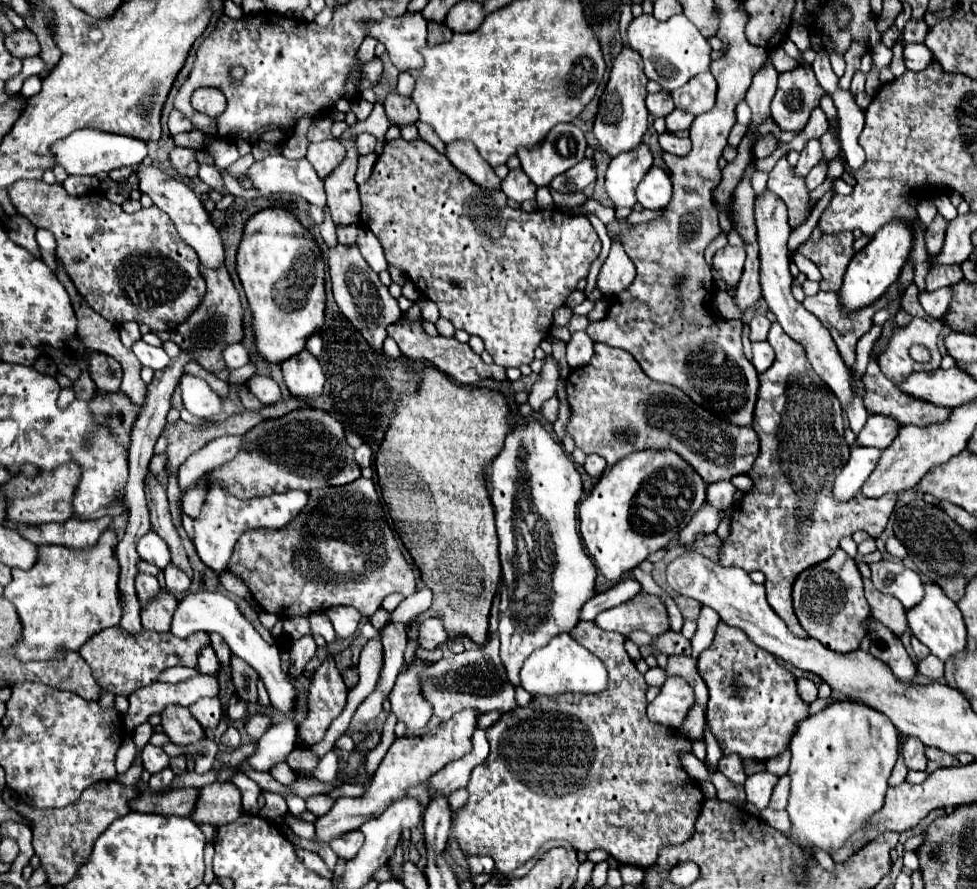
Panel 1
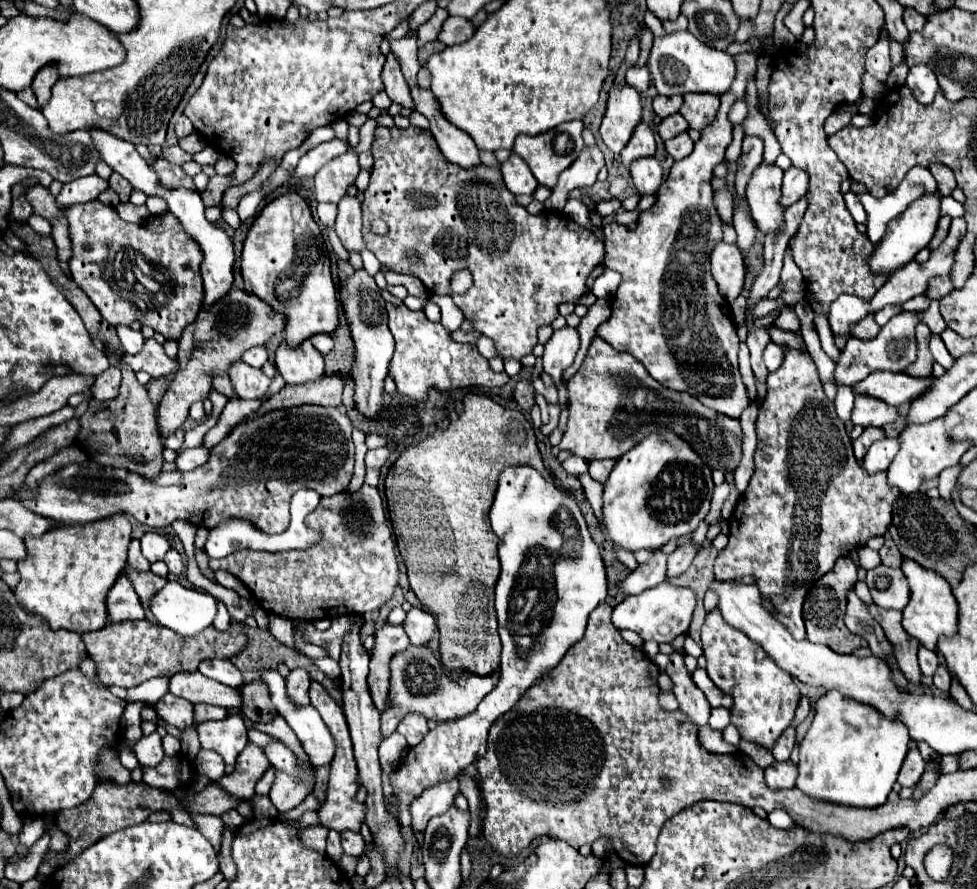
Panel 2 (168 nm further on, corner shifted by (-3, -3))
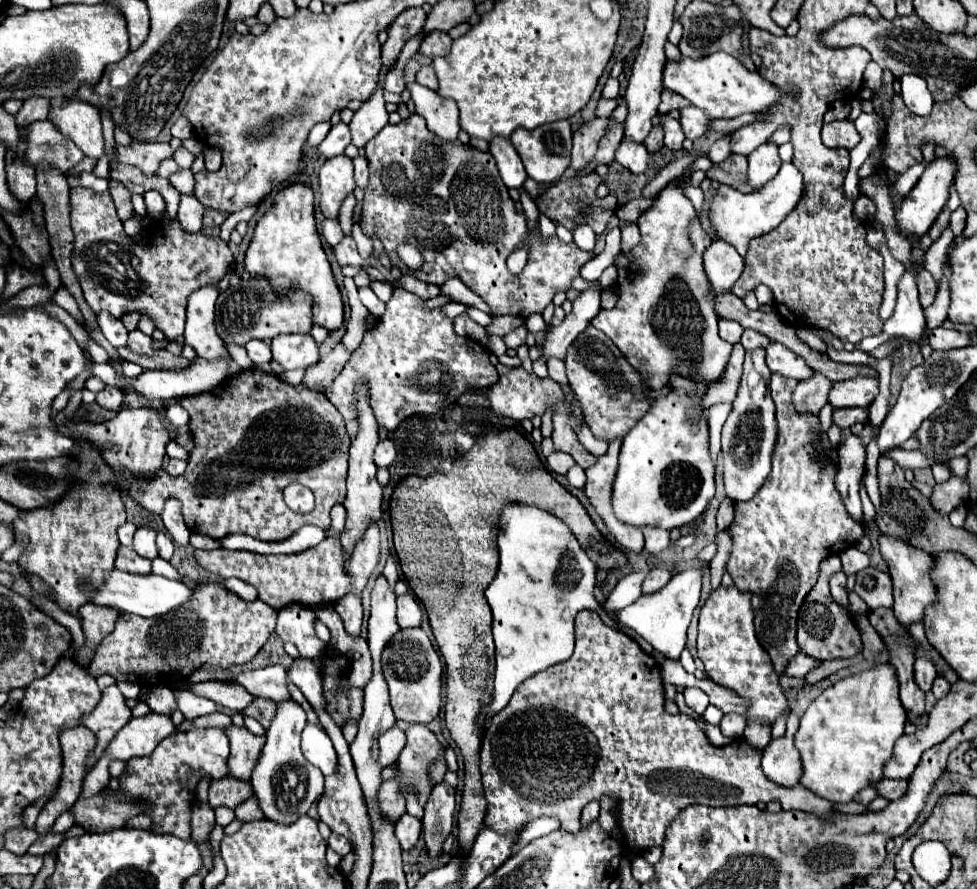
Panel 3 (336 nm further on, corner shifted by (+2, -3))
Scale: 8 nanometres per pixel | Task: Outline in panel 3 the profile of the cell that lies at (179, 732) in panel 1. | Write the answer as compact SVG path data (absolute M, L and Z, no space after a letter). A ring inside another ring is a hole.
M155 686L151 690L151 694L147 696L147 706L155 714L167 714L167 716L171 716L177 710L177 702L175 702L173 690L169 686Z

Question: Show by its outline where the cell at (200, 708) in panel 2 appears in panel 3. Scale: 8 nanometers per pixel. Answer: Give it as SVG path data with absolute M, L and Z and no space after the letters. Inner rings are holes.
M191 692L177 694L177 704L179 704L179 710L183 712L185 720L189 720L189 722L199 718L199 716L207 716L207 714L217 712L215 702L211 702L207 698L201 698L201 696L195 696Z

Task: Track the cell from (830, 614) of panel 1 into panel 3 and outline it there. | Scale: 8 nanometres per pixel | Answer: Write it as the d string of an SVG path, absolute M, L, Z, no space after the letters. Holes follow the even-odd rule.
M829 556L821 562L821 572L819 580L813 586L813 590L805 596L803 606L799 608L799 622L797 622L797 644L805 654L811 654L813 658L825 662L825 660L835 660L835 658L851 658L863 650L861 644L861 634L855 626L855 620L847 616L847 612L841 610L841 606L831 598L829 594L829 580L831 574L841 572L841 560L839 556Z

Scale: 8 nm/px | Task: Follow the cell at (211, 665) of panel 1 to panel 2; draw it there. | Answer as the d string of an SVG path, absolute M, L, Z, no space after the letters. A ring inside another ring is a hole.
M204 660L204 662L200 662L198 672L212 680L218 680L226 686L232 686L232 688L244 686L242 672L230 660Z

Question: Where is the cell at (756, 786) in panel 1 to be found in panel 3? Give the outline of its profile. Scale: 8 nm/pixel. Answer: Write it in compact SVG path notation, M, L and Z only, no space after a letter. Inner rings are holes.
M791 712L787 718L787 732L779 740L771 740L763 750L763 772L765 776L785 788L791 788L801 778L801 760L793 744L793 736L799 726L799 714Z

